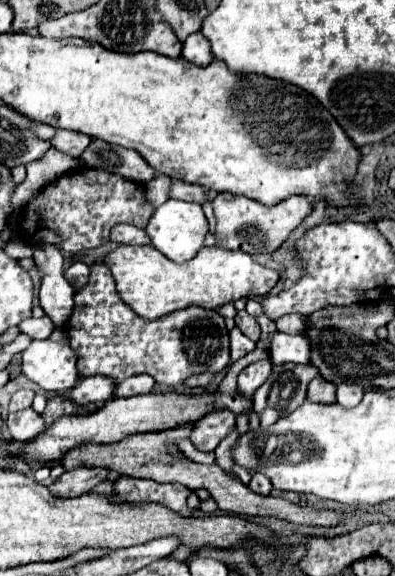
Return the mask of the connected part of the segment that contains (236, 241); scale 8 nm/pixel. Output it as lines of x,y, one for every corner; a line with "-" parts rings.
221,192
213,200
213,212
217,220
217,226
215,226
217,246
227,248
227,250
243,250
247,254
263,254
263,252
277,250
287,240
291,230
301,224
303,216
311,212
311,208
313,206
303,196
289,196
289,200
283,200
267,208
251,198

